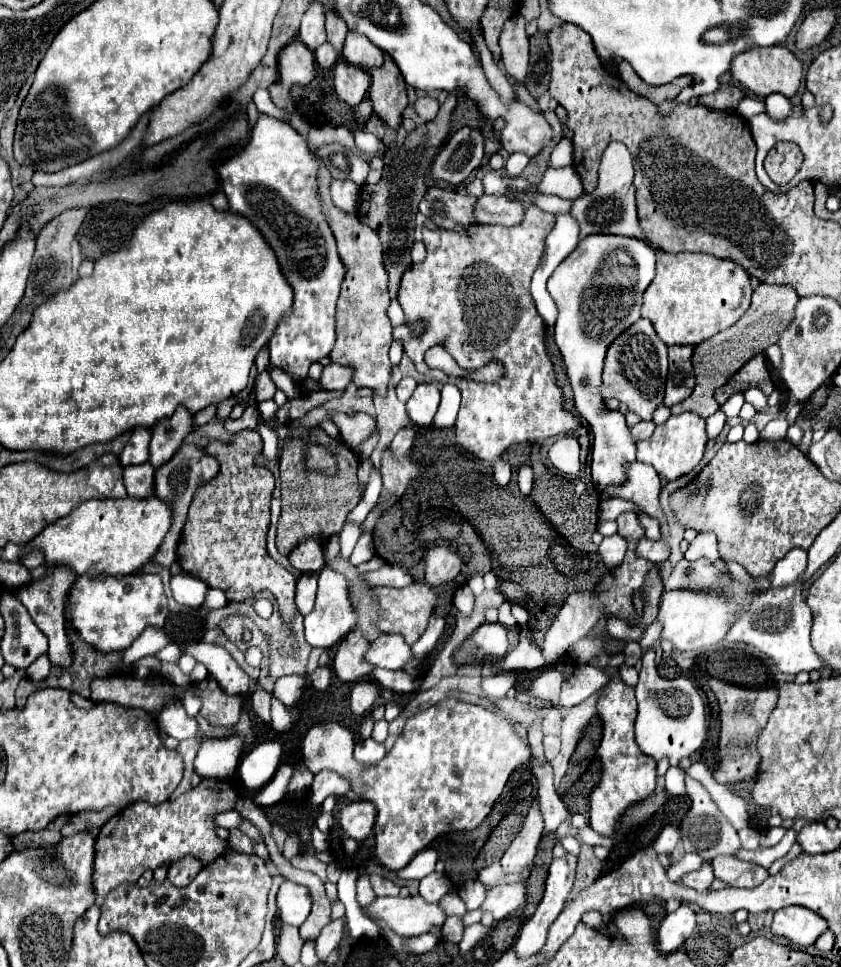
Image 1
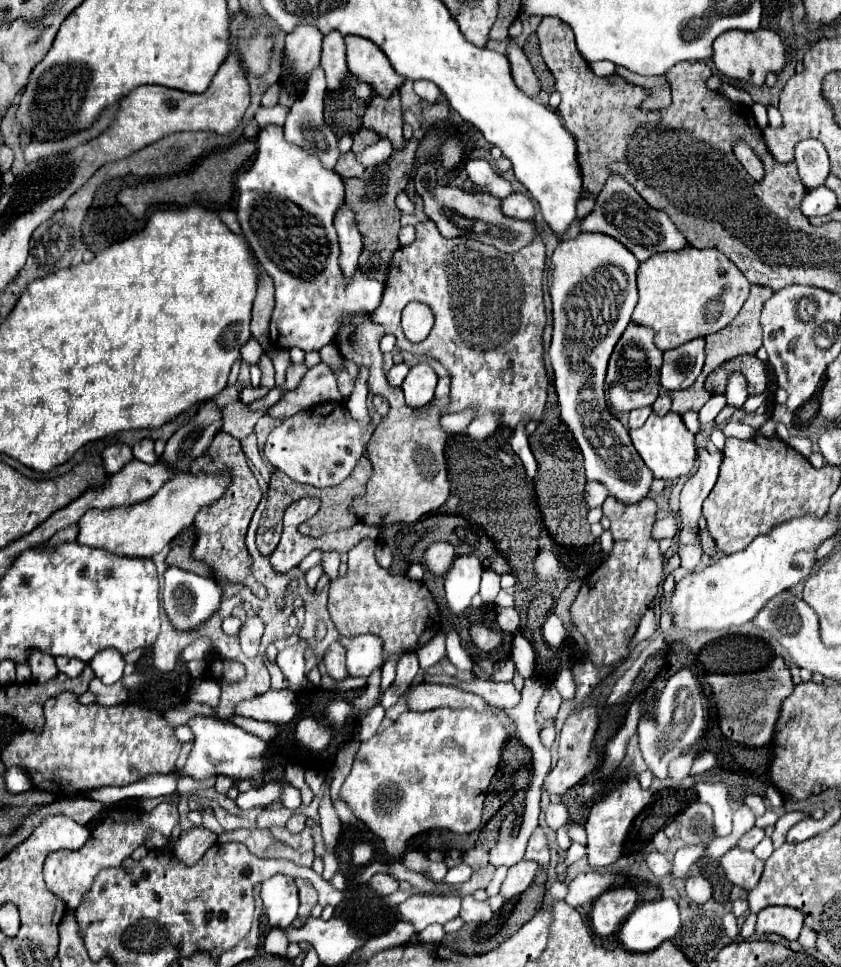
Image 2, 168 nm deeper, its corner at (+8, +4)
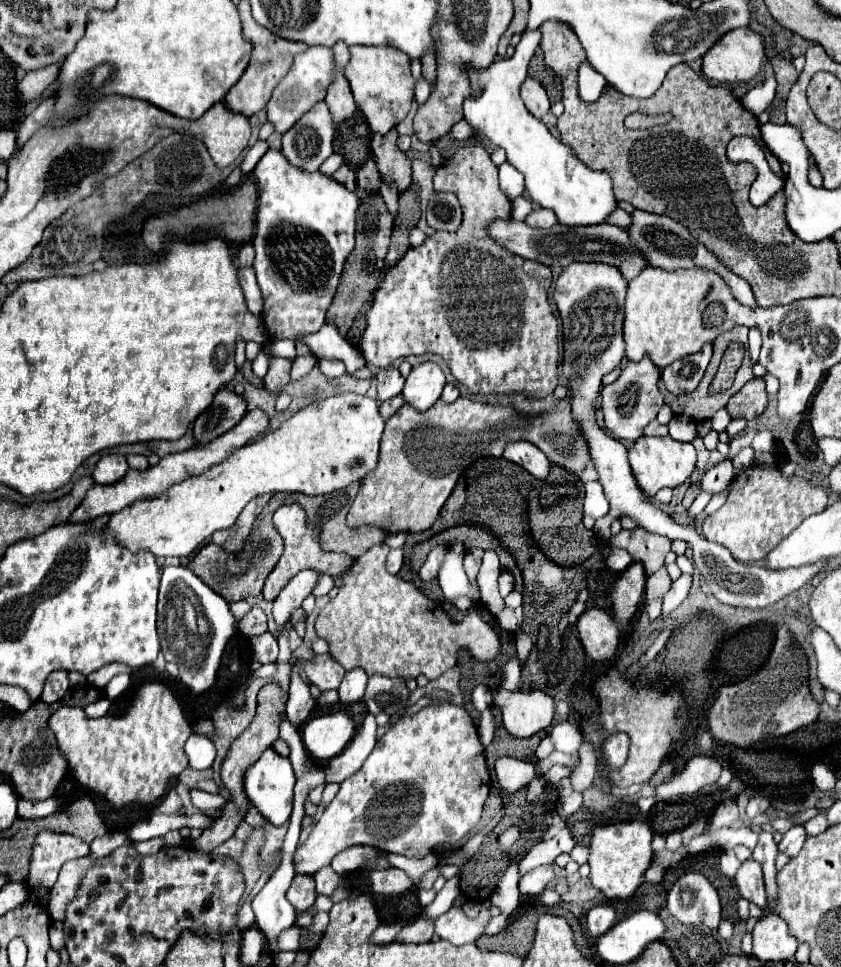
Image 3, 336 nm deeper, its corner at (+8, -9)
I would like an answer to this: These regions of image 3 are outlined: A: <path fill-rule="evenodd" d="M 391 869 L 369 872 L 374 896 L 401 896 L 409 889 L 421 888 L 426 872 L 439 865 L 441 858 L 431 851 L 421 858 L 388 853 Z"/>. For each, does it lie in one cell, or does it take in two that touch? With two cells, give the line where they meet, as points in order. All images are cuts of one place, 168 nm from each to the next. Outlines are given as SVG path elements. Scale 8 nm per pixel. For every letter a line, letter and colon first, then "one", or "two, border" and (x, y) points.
A: two, border (391, 868), (401, 869), (410, 878), (414, 886)

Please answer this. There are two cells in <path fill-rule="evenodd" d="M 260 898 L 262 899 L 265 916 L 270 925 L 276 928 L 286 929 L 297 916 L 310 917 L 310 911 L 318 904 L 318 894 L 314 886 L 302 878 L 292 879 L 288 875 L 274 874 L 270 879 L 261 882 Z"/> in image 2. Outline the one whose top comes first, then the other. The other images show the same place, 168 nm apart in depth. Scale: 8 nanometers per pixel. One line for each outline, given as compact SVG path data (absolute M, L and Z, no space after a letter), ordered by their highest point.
M274 874L261 882L260 898L270 925L286 929L296 919L299 895L294 879L284 874Z
M295 878L298 895L299 895L299 911L297 916L300 918L310 917L310 911L318 904L318 894L314 886L302 878Z

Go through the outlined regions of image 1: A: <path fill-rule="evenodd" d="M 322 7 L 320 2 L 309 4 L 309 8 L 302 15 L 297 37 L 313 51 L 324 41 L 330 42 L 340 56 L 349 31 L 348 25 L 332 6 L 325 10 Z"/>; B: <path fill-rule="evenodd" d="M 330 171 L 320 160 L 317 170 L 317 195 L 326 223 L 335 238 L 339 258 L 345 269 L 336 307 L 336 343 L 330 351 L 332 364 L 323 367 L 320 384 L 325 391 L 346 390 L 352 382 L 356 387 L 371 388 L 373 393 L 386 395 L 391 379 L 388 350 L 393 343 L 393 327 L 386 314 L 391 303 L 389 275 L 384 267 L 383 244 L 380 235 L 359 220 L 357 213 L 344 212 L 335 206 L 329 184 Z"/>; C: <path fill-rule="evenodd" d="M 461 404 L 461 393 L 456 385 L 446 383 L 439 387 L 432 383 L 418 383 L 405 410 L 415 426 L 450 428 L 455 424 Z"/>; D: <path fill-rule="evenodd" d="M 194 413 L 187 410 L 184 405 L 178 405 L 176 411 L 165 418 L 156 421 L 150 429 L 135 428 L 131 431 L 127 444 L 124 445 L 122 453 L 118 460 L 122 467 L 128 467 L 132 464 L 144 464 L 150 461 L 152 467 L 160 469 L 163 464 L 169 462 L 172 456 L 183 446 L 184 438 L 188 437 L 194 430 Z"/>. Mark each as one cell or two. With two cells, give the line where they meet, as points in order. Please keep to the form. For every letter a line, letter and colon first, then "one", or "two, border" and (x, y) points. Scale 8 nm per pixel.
A: two, border (325, 10), (324, 31), (327, 40)
B: two, border (332, 363), (336, 362), (349, 366), (353, 372), (353, 381)
C: two, border (441, 387), (438, 407), (433, 415), (433, 424)
D: two, border (149, 429), (148, 445), (149, 460)

